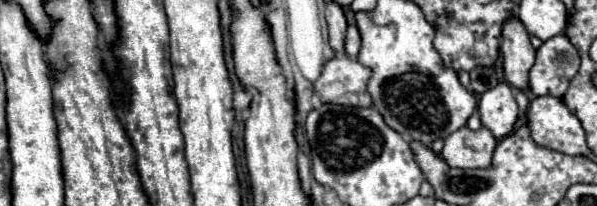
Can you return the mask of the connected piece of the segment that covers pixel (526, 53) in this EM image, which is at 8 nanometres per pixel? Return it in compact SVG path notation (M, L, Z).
M509 17L503 23L499 51L503 53L505 79L517 89L527 89L527 73L533 65L535 49L529 41L527 29L517 17Z

